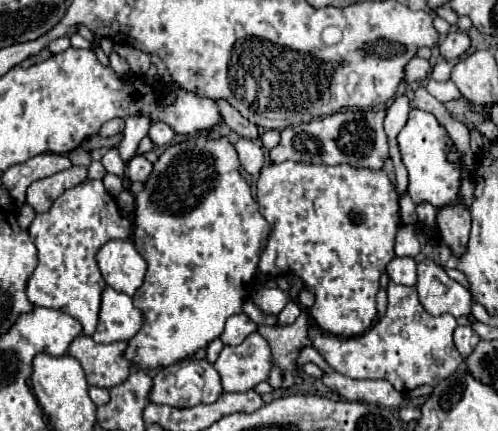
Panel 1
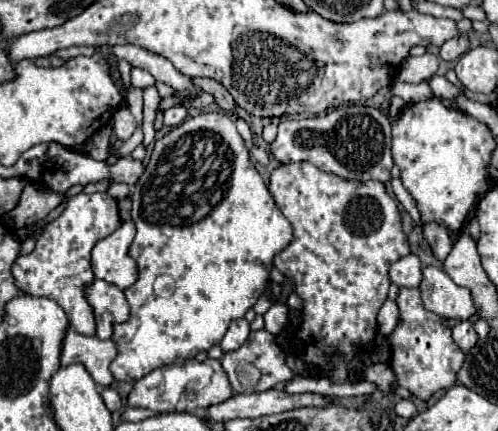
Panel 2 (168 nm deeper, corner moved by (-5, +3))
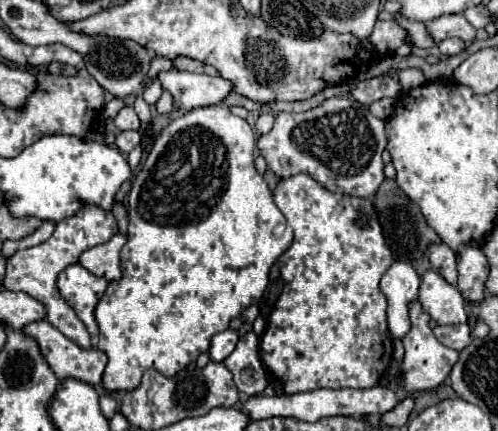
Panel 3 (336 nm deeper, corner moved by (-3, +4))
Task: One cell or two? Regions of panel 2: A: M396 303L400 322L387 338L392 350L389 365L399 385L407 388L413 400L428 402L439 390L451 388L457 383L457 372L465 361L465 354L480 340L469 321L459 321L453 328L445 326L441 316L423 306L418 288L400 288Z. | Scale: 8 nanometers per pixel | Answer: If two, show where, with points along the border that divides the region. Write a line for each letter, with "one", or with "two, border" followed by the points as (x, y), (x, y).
A: two, border (450, 328), (449, 334), (452, 340), (465, 353)

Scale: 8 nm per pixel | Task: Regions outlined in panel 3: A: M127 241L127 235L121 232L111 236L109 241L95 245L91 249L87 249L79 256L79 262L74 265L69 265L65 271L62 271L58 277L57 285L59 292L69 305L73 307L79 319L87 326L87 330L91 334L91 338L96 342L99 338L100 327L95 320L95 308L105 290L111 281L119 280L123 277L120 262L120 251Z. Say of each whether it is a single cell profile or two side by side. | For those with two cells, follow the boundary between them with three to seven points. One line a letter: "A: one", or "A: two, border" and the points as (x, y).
A: two, border (78, 263), (94, 274), (103, 276), (109, 282)

